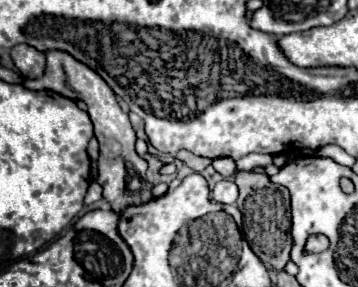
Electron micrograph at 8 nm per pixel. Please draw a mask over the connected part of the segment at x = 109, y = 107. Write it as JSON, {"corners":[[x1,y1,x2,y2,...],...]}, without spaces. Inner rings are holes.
{"corners":[[48,52,46,54,46,72,38,80,24,80,24,86,30,90,52,90,60,92,66,98,82,100,88,106,88,116,94,124,94,136,100,144,100,158,98,158,98,178,96,182,104,188,104,198,110,202,112,210,120,214,126,206,144,204,152,200,150,184,146,182,146,160,140,158,134,150,136,134,128,120,128,114,120,108,112,88,88,66,72,60,66,52]]}

